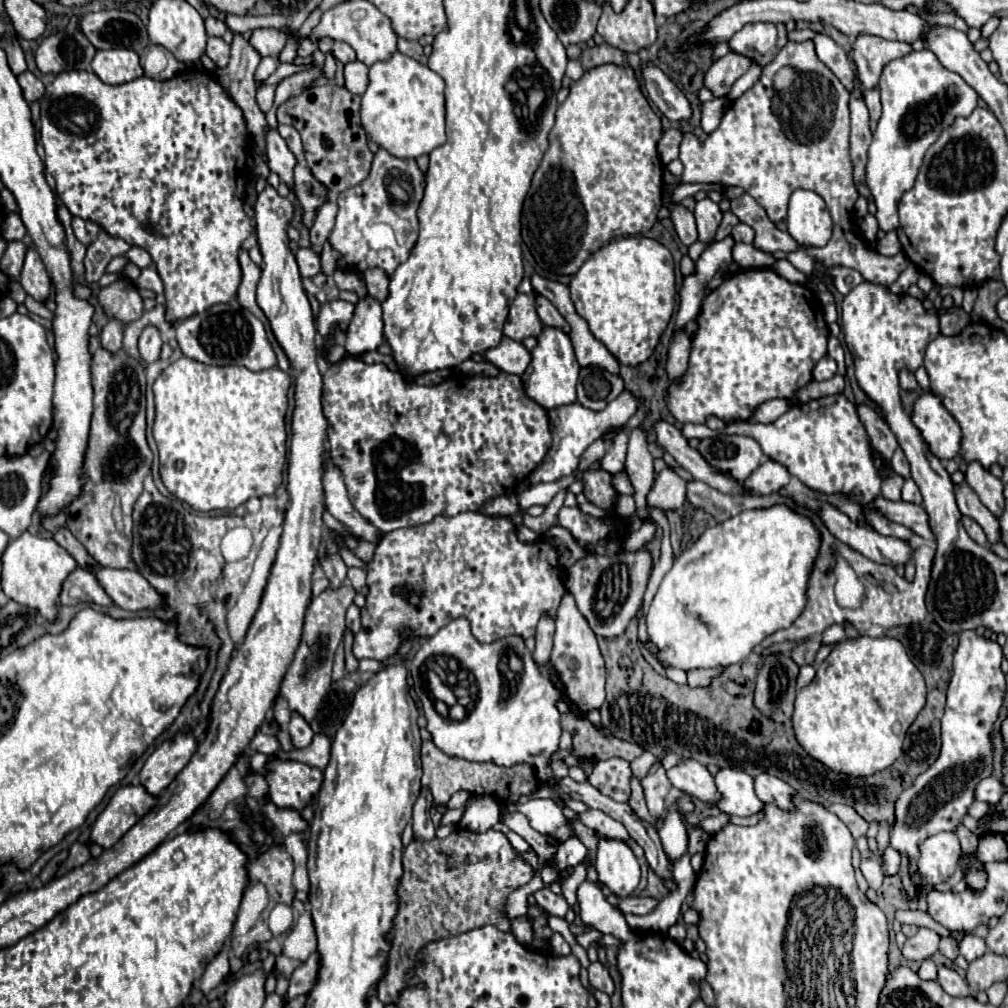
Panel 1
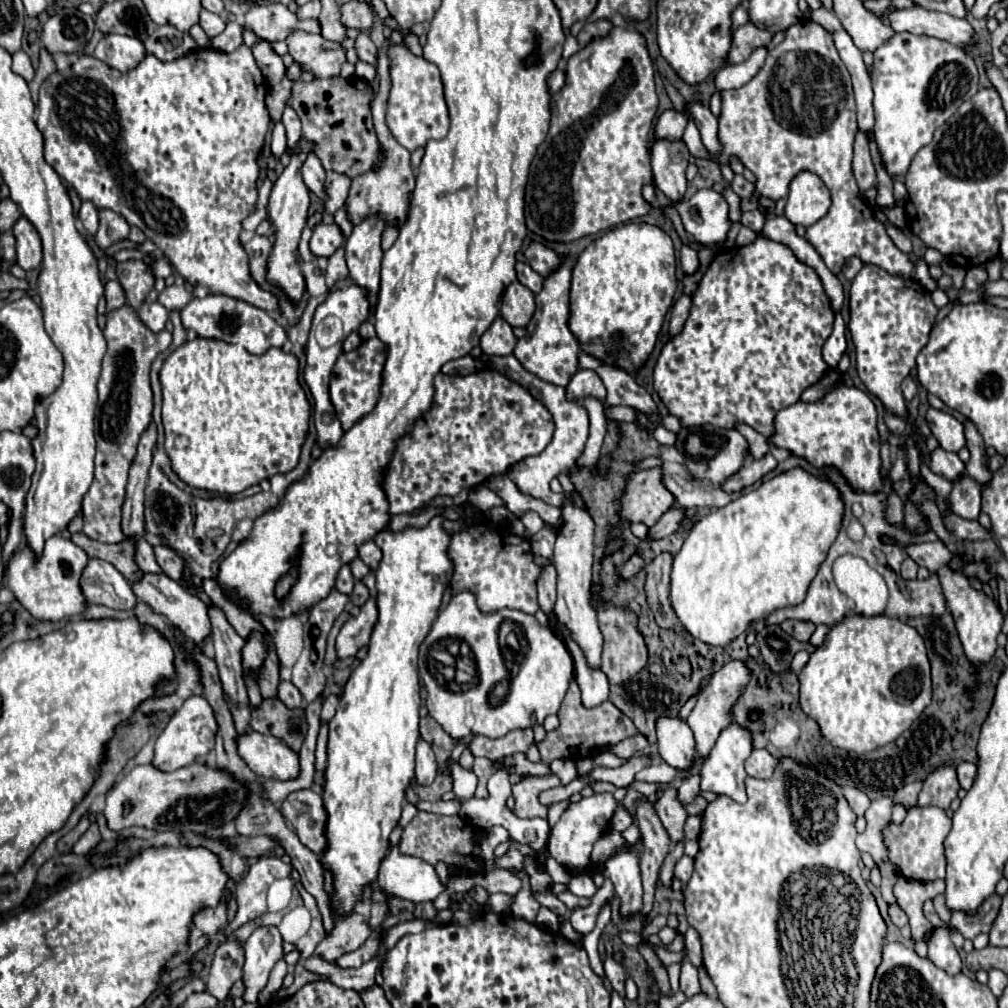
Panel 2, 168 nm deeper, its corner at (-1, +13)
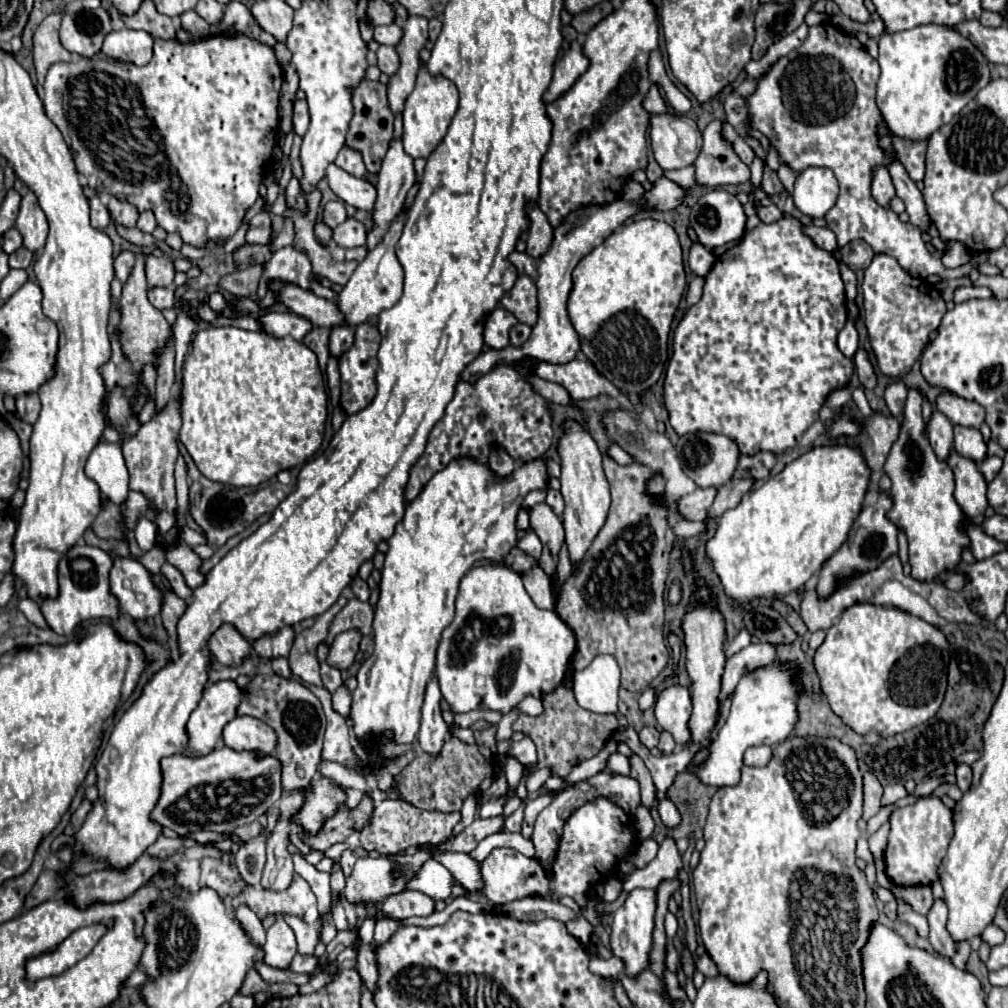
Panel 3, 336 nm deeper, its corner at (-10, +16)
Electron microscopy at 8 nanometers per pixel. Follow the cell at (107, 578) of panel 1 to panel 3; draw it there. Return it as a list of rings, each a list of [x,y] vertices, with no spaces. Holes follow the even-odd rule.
[[[222,624],[208,638],[208,648],[220,664],[228,664],[228,666],[238,666],[252,650],[246,638],[232,624]]]

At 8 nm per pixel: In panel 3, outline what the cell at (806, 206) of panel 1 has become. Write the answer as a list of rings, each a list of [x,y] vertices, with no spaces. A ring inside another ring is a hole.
[[[806,168],[794,184],[794,204],[808,218],[824,218],[836,204],[838,180],[828,168]]]

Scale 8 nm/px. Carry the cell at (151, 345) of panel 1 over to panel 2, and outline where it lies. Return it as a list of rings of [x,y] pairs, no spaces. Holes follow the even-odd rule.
[[[145,301],[141,307],[139,307],[139,317],[141,321],[151,329],[151,331],[161,331],[165,329],[165,323],[169,319],[169,311],[165,311],[165,307],[161,307],[161,303],[151,303],[151,301]]]

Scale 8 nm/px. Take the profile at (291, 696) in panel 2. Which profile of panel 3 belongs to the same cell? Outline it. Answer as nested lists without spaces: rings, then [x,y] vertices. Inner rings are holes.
[[[276,658],[276,660],[272,660],[272,668],[274,668],[274,672],[278,676],[282,676],[286,680],[292,678],[292,672],[290,672],[290,666],[288,666],[288,658]]]

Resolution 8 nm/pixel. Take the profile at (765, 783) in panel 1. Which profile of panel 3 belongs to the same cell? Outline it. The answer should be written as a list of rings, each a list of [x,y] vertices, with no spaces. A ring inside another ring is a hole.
[[[754,746],[746,750],[744,764],[746,766],[766,766],[772,760],[772,748],[770,746]]]

